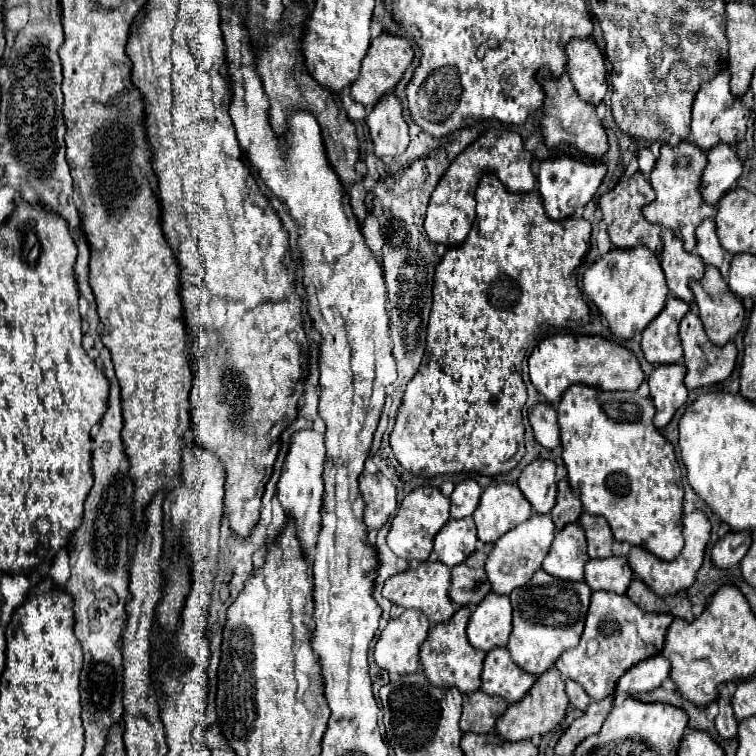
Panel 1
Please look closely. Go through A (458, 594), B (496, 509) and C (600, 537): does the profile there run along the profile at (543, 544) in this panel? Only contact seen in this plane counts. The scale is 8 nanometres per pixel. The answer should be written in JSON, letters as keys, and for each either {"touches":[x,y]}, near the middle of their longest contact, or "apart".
{"A":{"touches":[484,568]},"B":{"touches":[513,528]},"C":"apart"}

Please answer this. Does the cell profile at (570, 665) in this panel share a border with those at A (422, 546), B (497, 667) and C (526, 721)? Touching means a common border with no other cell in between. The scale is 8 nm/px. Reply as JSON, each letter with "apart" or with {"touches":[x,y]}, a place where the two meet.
{"A":"apart","B":"apart","C":{"touches":[559,671]}}

